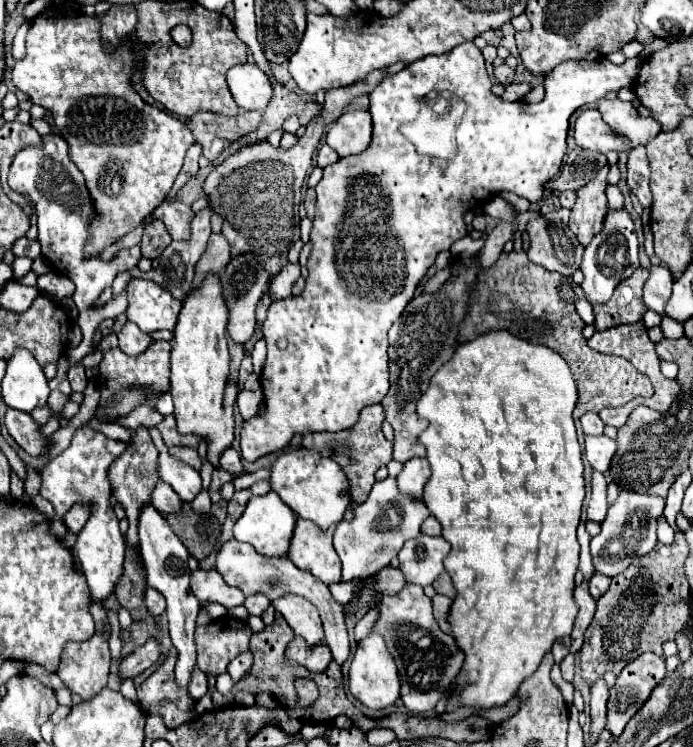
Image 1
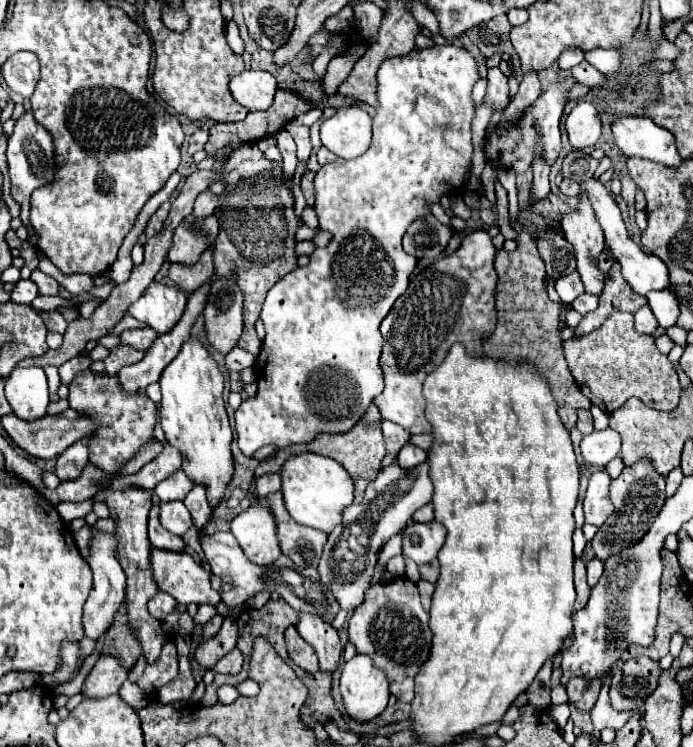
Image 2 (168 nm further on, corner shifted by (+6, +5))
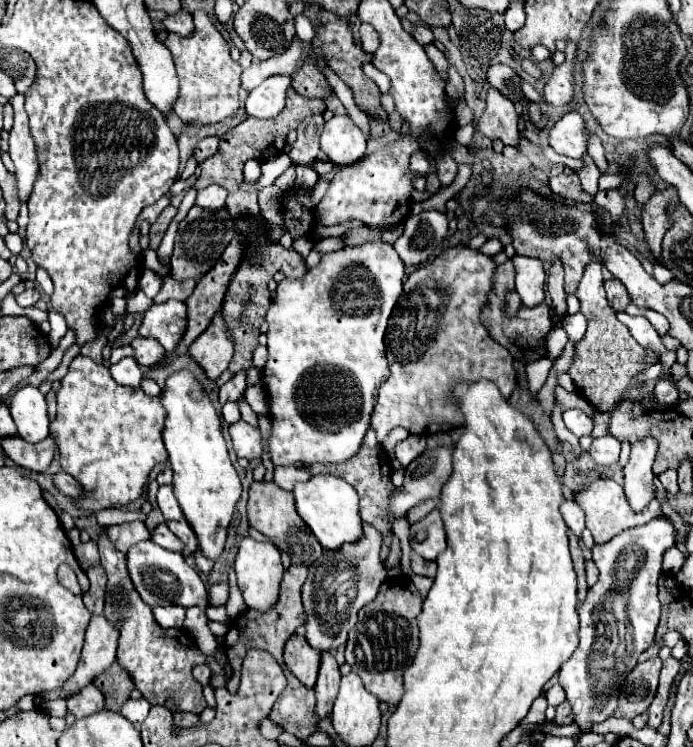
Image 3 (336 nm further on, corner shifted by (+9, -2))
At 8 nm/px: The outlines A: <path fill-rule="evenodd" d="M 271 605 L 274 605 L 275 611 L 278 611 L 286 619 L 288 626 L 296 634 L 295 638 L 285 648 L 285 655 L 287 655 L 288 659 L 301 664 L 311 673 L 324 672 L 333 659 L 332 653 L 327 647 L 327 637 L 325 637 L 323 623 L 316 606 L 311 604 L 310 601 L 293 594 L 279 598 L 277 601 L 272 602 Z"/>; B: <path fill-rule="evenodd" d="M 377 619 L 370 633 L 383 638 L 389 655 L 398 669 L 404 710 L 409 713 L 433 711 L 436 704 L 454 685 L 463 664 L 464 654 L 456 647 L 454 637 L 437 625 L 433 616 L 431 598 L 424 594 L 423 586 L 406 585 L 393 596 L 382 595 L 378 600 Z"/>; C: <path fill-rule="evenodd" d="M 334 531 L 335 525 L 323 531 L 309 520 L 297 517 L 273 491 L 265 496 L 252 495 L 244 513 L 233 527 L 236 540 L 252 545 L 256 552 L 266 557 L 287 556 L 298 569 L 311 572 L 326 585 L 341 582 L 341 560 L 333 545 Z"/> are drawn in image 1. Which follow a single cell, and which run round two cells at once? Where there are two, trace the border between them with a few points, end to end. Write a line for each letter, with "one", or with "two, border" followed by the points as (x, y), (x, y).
A: two, border (296, 635), (299, 635), (309, 645), (326, 645)
B: one
C: two, border (297, 517), (293, 525), (286, 555)

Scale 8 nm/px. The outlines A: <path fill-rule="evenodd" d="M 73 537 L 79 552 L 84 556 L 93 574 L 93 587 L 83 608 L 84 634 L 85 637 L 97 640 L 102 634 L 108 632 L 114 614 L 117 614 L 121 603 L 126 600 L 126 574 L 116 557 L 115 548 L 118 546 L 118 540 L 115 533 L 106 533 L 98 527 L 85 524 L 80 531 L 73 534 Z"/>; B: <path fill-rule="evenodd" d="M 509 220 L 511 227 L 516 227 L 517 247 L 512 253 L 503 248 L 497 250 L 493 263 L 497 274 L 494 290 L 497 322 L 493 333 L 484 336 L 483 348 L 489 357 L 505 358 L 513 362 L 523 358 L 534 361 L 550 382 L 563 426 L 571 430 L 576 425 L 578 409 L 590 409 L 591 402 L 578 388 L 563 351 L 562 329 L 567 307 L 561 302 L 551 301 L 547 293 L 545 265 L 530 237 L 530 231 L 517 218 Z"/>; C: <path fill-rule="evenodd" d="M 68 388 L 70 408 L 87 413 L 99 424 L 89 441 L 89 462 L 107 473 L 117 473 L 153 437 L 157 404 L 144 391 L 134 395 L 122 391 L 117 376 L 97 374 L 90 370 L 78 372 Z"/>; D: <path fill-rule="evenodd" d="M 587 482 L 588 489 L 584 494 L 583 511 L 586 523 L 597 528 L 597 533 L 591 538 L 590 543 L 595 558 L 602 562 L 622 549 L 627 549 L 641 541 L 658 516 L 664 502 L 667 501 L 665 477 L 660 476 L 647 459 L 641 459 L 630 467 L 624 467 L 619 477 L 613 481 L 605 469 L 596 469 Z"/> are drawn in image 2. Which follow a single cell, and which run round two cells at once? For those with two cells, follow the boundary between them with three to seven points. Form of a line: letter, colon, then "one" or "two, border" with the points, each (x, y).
A: two, border (91, 527), (88, 551), (85, 558)
B: one
C: one
D: two, border (611, 480), (608, 486), (608, 496), (613, 510), (597, 528)

